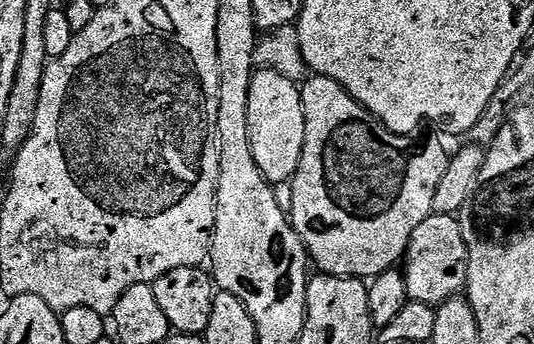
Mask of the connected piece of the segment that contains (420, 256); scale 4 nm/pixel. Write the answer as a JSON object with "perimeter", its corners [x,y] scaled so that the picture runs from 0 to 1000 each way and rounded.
{"perimeter":[[[805,622],[772,674],[772,698],[757,741],[760,802],[760,863],[770,878],[801,884],[809,892],[830,890],[843,866],[860,863],[873,828],[873,712],[869,674],[848,622]]]}

